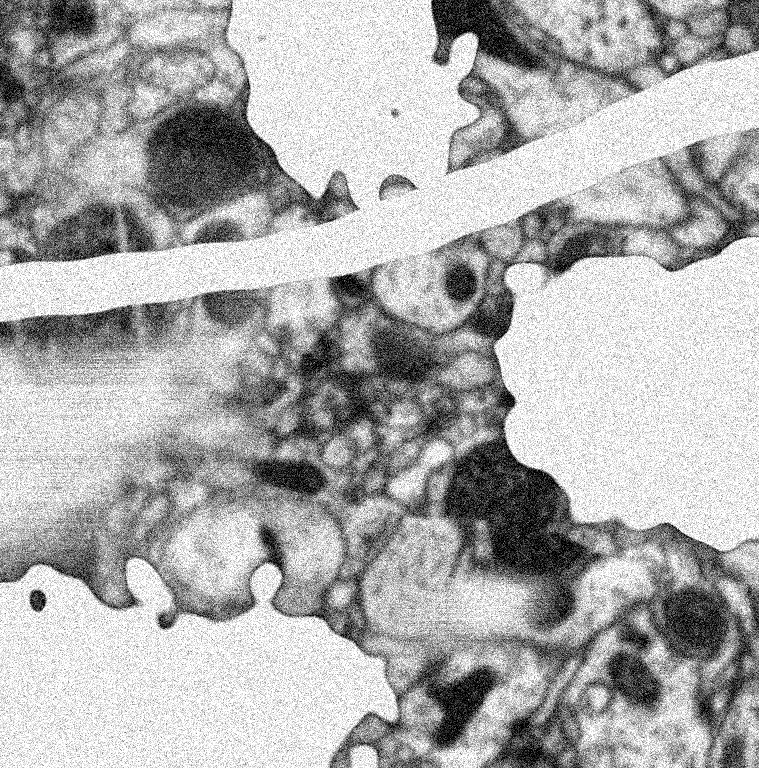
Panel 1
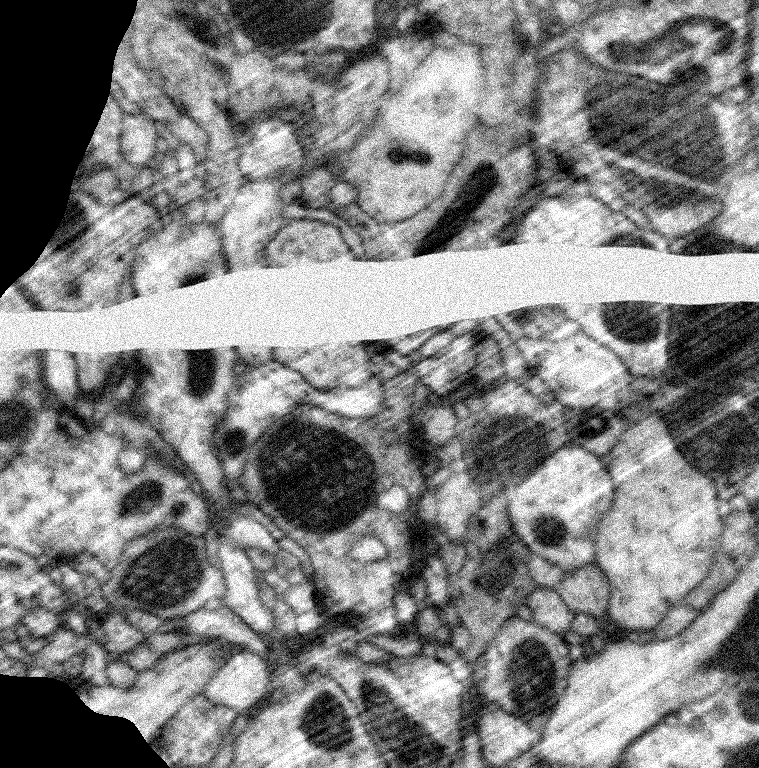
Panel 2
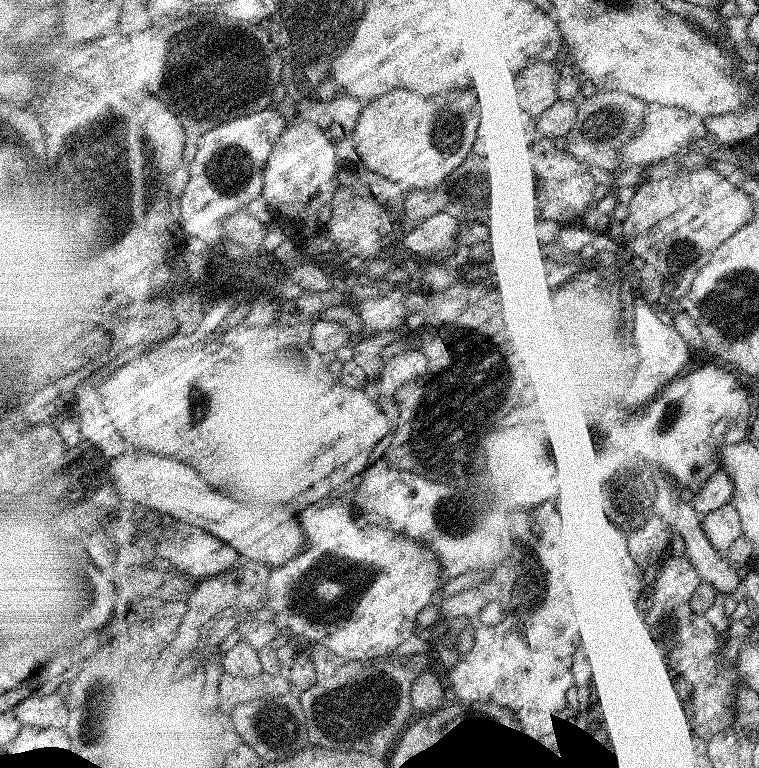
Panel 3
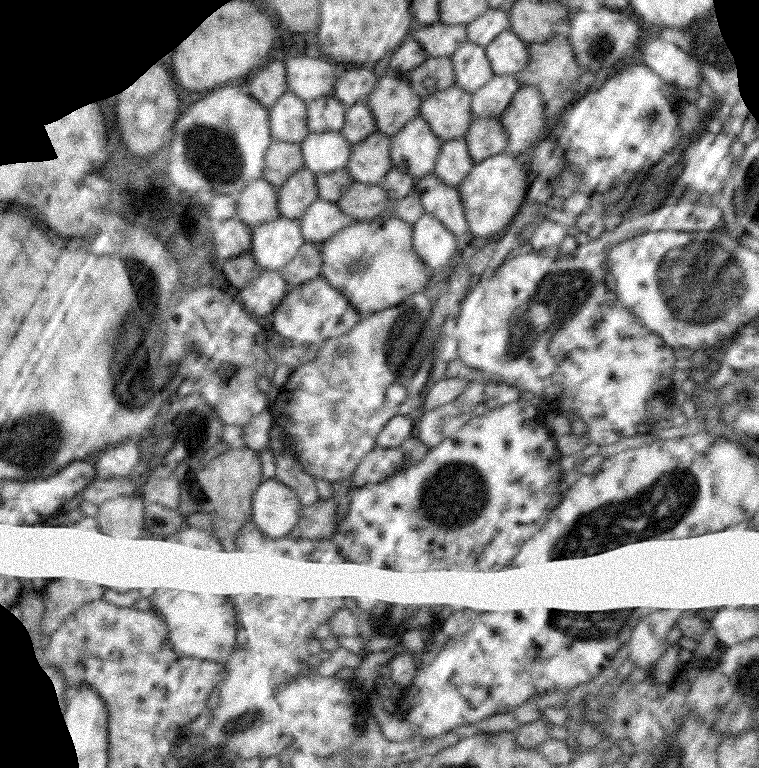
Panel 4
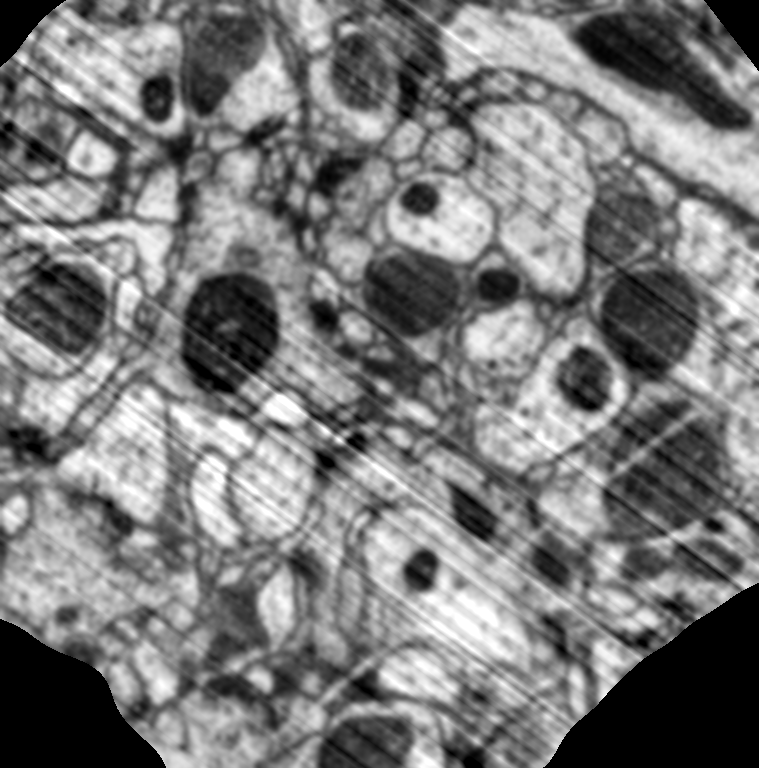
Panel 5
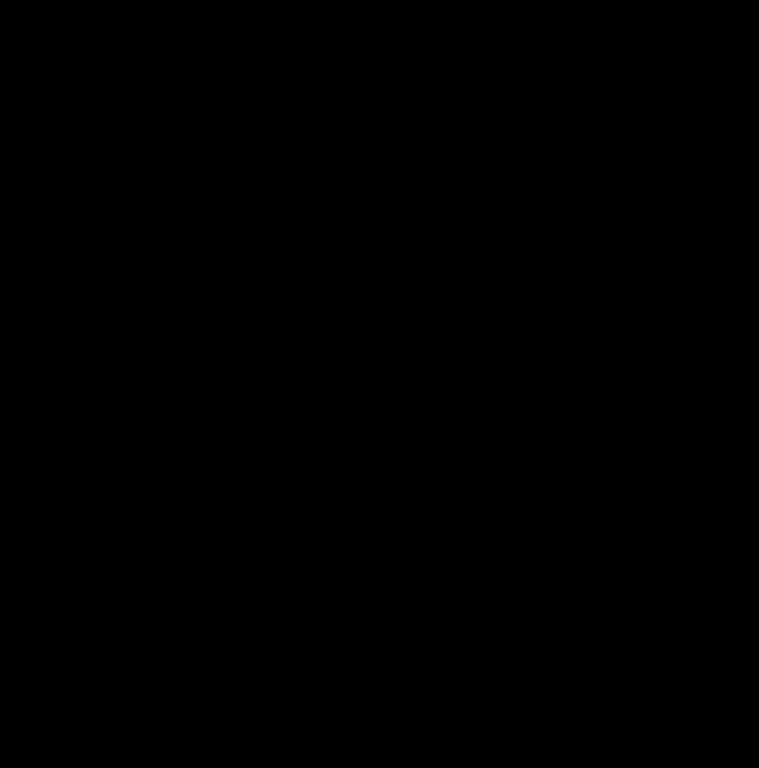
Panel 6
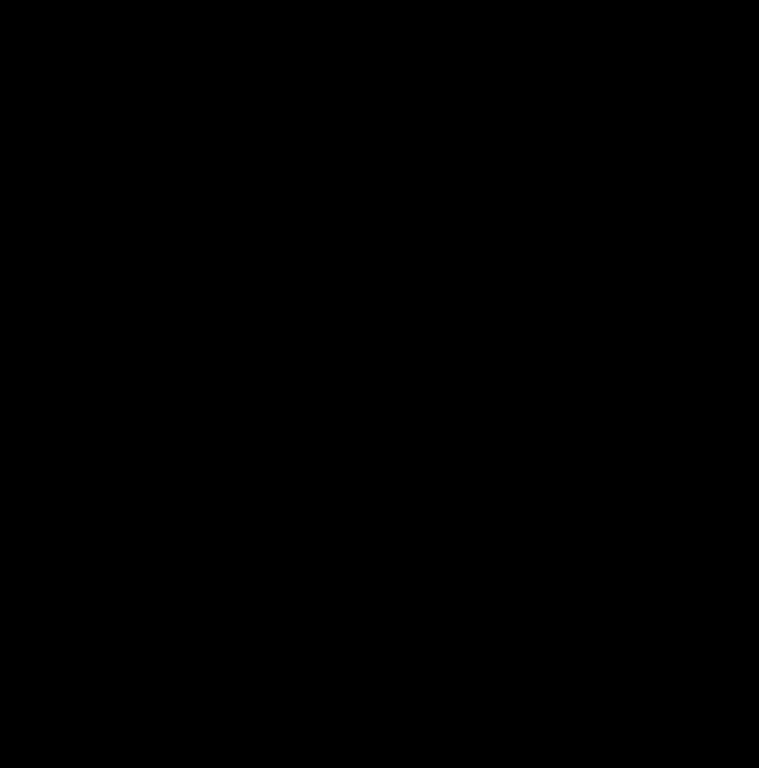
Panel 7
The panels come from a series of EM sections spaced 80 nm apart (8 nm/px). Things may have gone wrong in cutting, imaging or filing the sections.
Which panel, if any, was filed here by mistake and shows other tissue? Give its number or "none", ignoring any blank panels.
4

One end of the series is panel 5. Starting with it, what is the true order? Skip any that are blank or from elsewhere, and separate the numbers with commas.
5, 2, 1, 3

